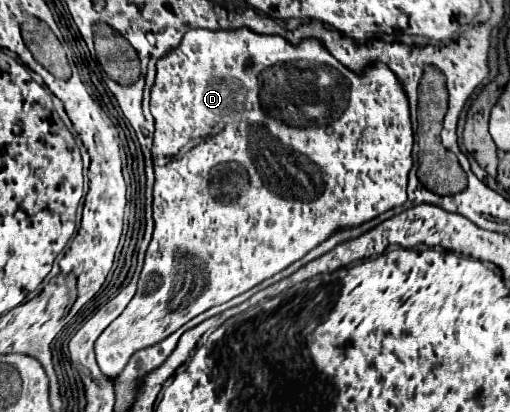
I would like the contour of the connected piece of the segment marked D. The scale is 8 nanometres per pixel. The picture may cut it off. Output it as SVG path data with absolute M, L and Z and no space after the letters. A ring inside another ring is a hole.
M248 27L230 29L230 31L210 31L210 29L190 29L182 43L174 49L170 49L158 63L156 63L156 81L152 85L152 99L150 99L150 111L156 121L154 131L154 147L152 147L152 161L154 161L154 235L146 251L144 267L138 279L138 291L134 299L128 303L128 307L102 331L102 335L96 339L96 361L104 375L116 377L122 373L128 359L140 351L146 349L162 339L166 339L170 333L180 329L184 323L188 323L192 317L204 313L206 309L214 305L222 305L230 301L232 297L256 287L264 279L280 273L294 261L302 259L308 251L312 251L316 245L332 237L336 231L346 227L358 227L380 213L400 207L406 203L406 185L408 185L408 173L412 169L412 147L414 147L414 131L410 123L410 109L408 109L408 95L404 93L404 85L398 81L396 73L388 69L384 63L372 63L364 69L364 73L352 73L346 65L336 61L326 45L316 39L308 37L302 39L298 45L292 45L280 35L260 35L254 33ZM260 103L270 111L272 117L282 119L286 125L292 125L294 129L308 131L308 149L304 153L248 153L248 133L256 121L260 121Z

